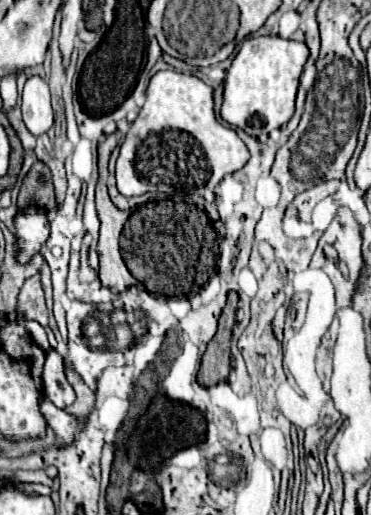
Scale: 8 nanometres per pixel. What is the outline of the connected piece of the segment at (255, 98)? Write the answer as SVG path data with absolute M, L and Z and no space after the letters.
M264 35L244 41L226 73L224 103L220 113L222 119L234 127L244 129L252 137L280 129L294 115L298 79L308 55L310 51L306 43L282 37Z

